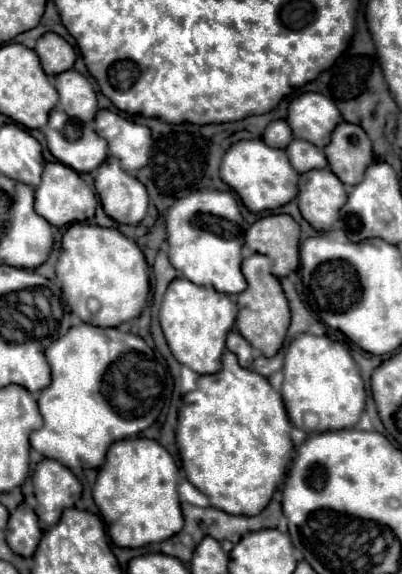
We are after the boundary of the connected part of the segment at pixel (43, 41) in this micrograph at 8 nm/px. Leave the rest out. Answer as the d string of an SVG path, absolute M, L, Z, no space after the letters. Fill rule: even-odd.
M45 33L37 39L35 53L41 59L43 71L47 75L59 75L61 71L69 71L77 59L75 49L57 33Z

